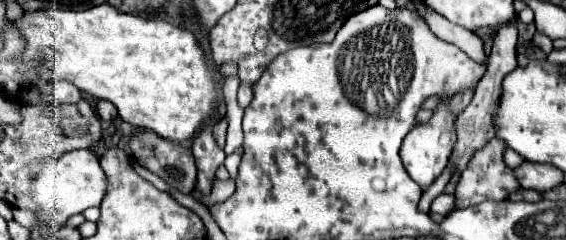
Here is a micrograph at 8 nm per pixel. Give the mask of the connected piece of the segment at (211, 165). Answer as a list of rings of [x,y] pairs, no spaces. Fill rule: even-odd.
[[[211,121],[209,127],[205,127],[205,129],[199,133],[199,137],[193,139],[193,155],[195,155],[195,163],[197,163],[197,187],[195,187],[195,189],[197,189],[203,197],[207,197],[207,195],[211,193],[211,185],[213,185],[213,181],[215,181],[215,171],[217,171],[217,167],[223,165],[223,161],[225,161],[225,153],[223,153],[223,149],[217,147],[217,143],[215,143],[215,139],[213,139],[213,135],[211,135],[211,127],[213,127],[213,121]]]

